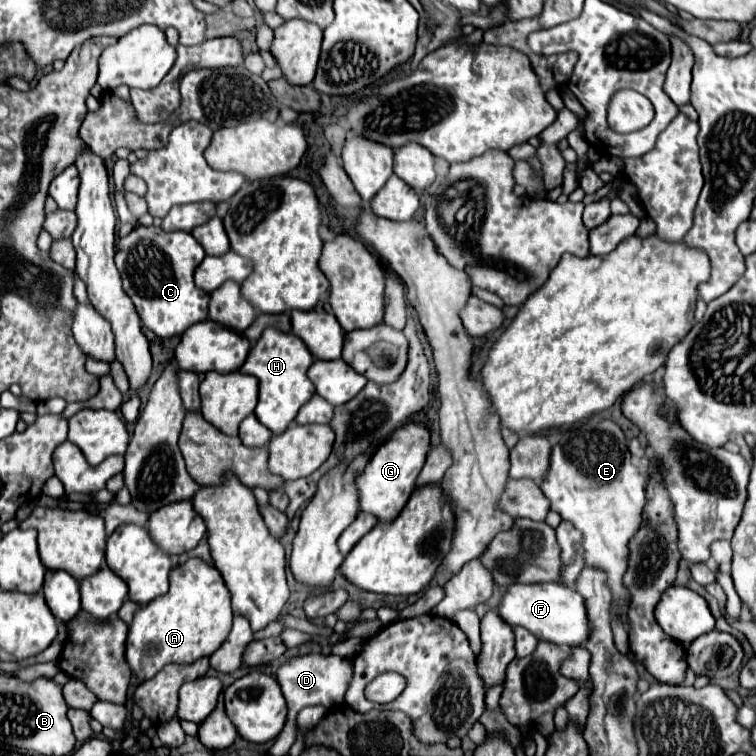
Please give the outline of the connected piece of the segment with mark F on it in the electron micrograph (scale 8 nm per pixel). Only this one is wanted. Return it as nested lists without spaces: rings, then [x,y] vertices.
[[[533,583],[533,585],[511,585],[499,603],[499,615],[511,627],[521,625],[531,631],[537,639],[551,641],[557,645],[573,647],[581,645],[589,635],[589,623],[585,613],[585,601],[575,589],[561,583]]]

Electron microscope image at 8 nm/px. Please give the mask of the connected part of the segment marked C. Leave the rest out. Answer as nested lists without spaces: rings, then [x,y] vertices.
[[[135,227],[115,245],[115,265],[123,279],[125,293],[133,299],[141,323],[157,337],[181,335],[191,325],[209,319],[209,293],[193,281],[195,267],[203,261],[205,249],[187,231],[165,233],[159,227]]]

